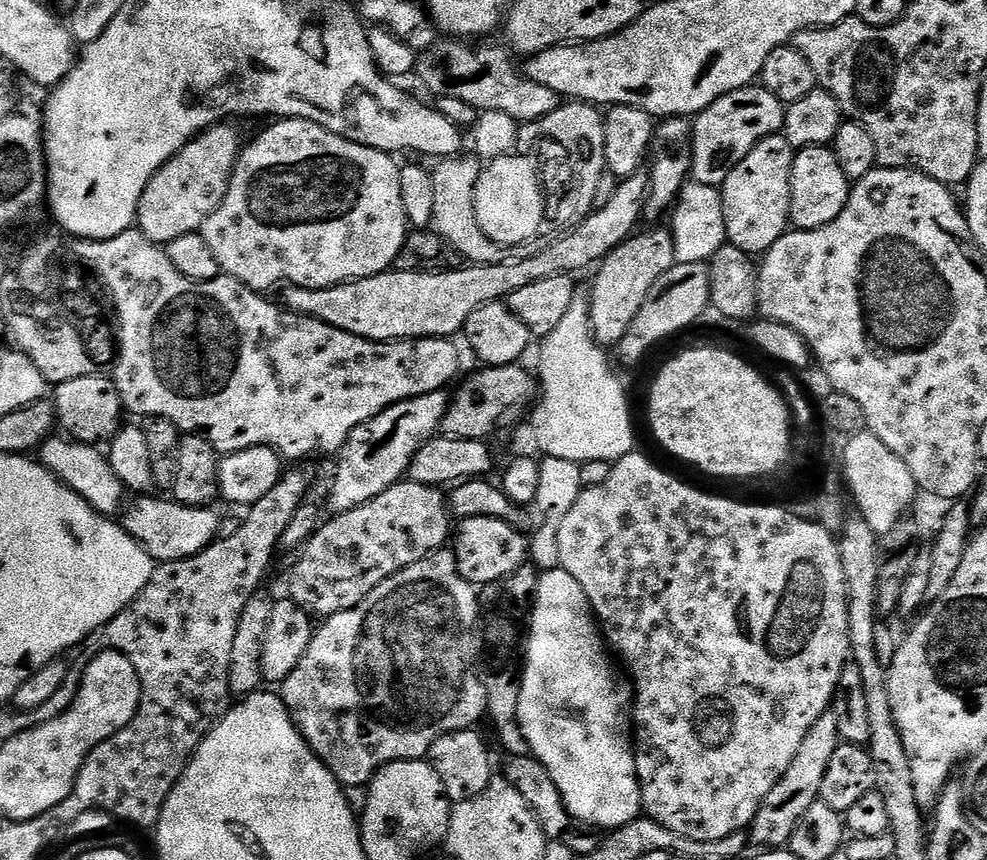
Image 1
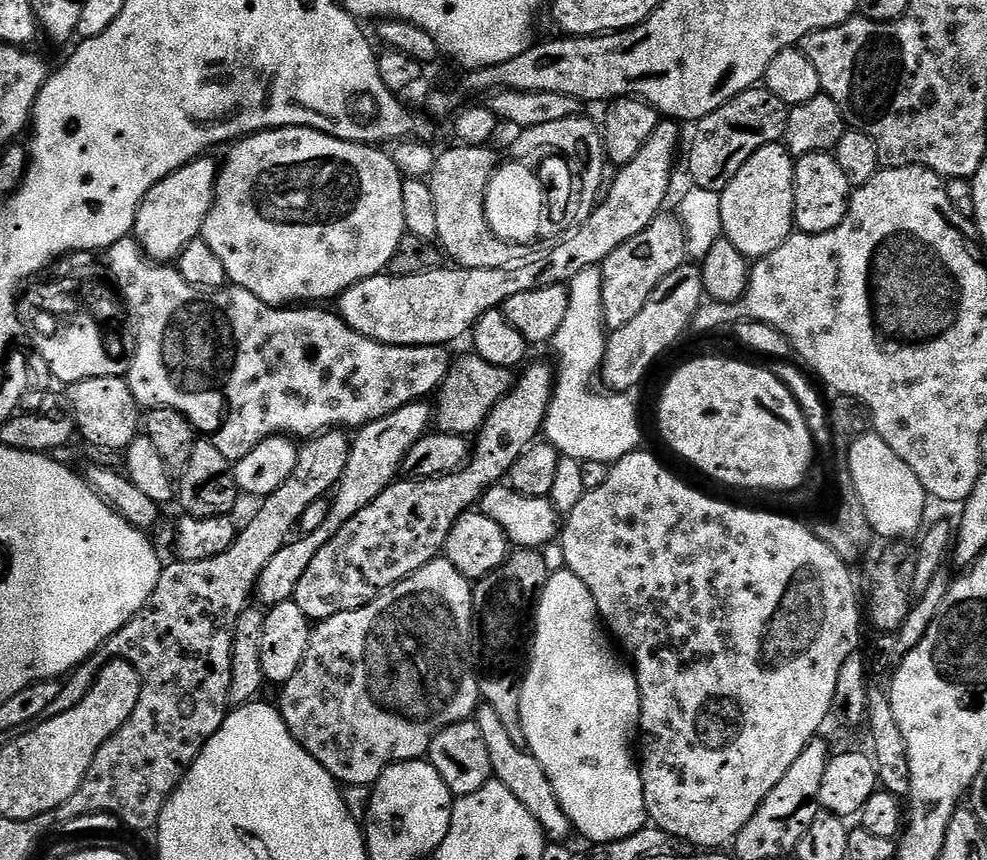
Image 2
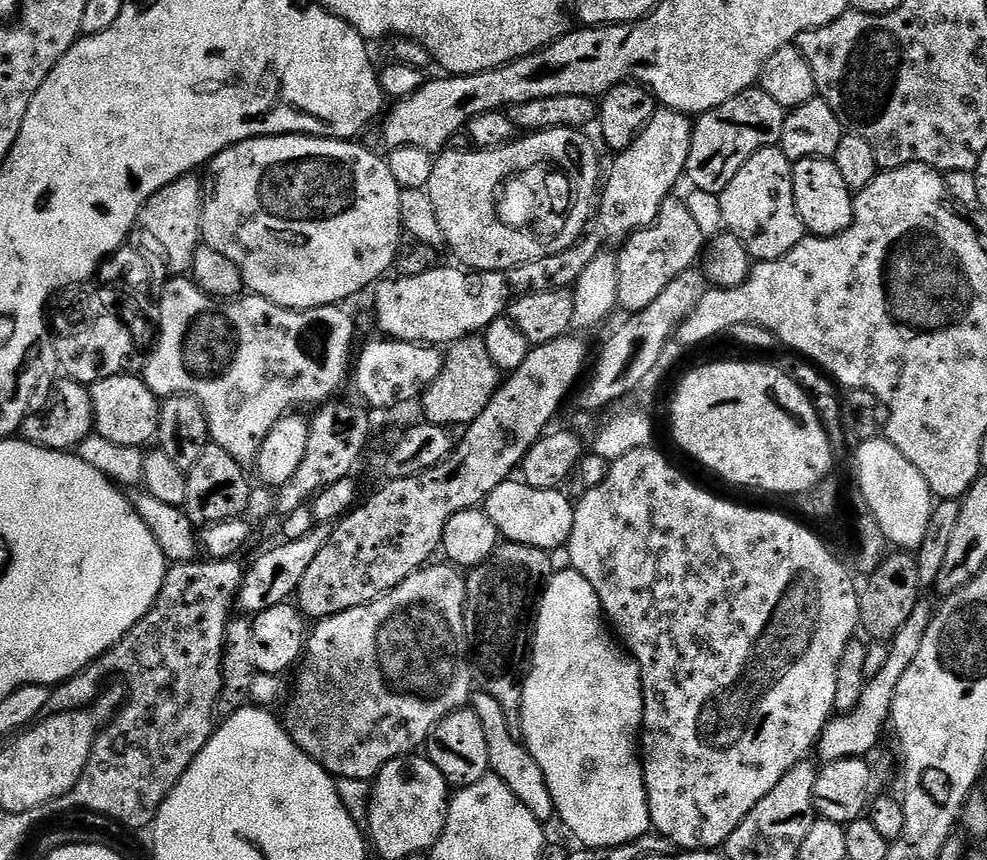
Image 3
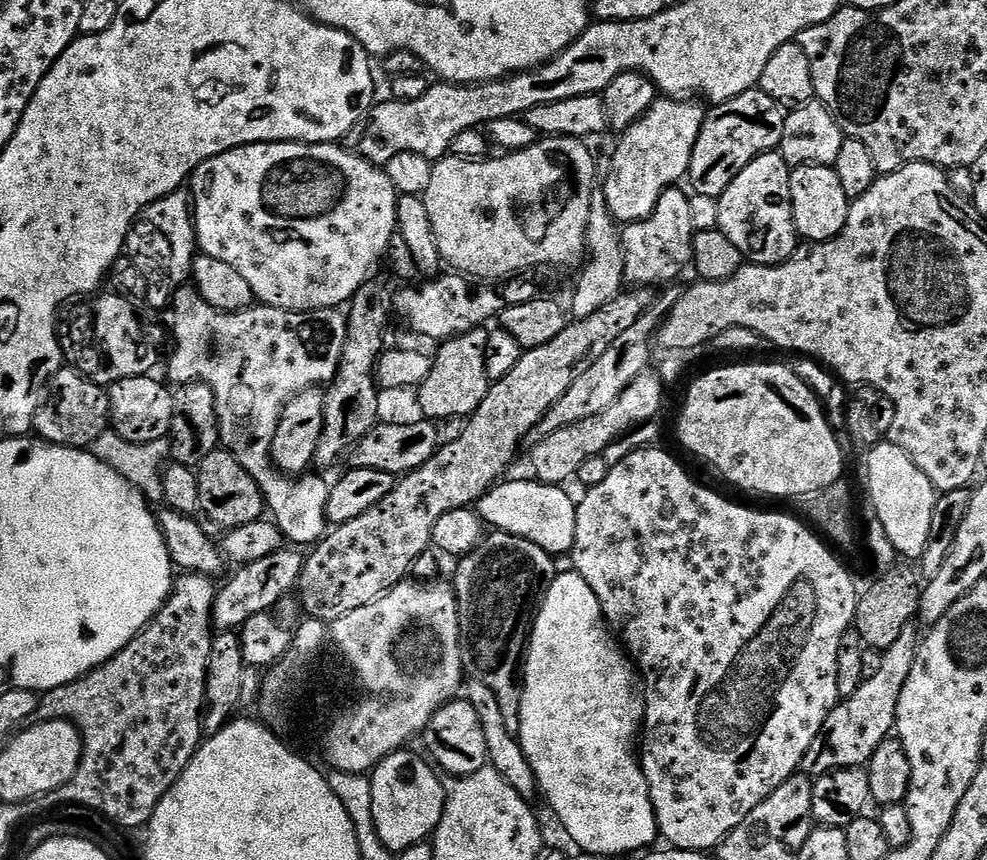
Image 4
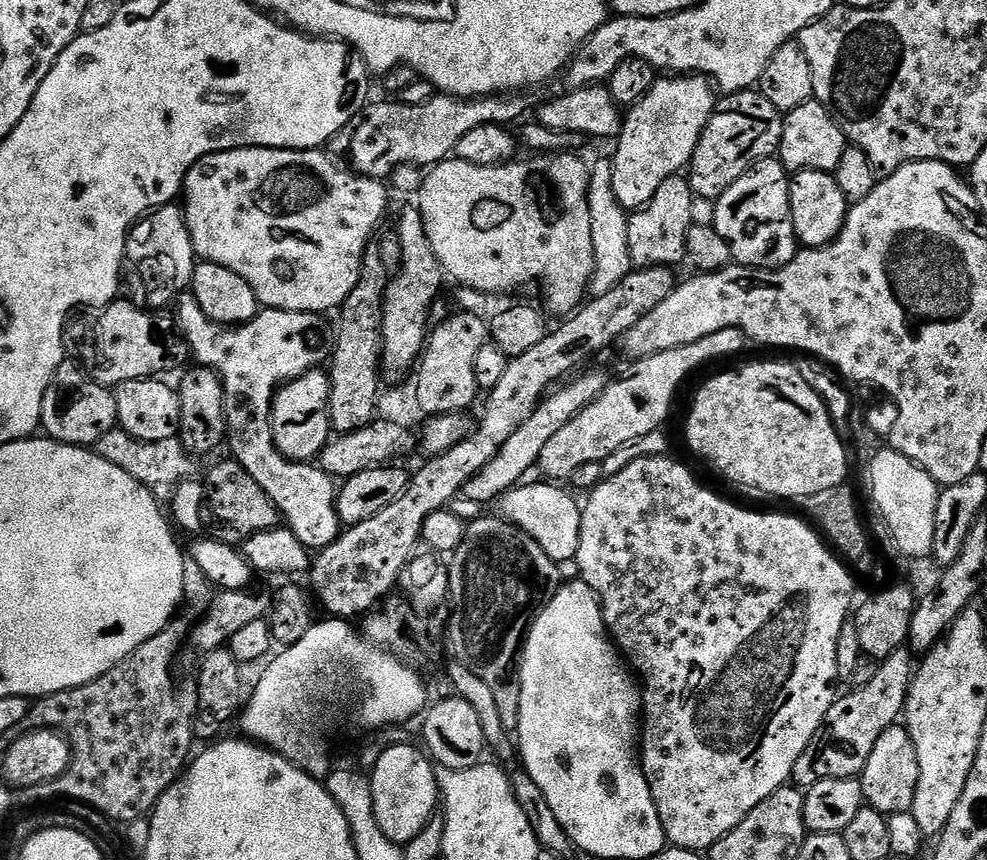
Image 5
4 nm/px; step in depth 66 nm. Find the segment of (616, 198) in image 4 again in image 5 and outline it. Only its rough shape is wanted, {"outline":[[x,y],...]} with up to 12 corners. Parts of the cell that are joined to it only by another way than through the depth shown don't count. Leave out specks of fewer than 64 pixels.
{"outline":[[664,74],[627,109],[610,192],[645,208],[691,165],[717,108],[699,74]]}

